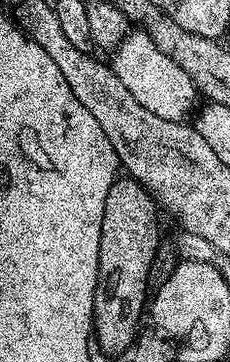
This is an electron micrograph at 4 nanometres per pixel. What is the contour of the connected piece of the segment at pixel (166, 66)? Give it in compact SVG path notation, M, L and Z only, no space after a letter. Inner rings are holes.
M137 29L126 35L125 40L121 42L119 54L121 54L121 67L118 66L116 68L117 76L123 81L123 85L127 85L127 89L131 89L131 93L137 99L142 101L157 99L155 110L159 117L184 120L186 118L185 114L189 110L192 112L198 106L197 99L199 100L199 92L197 86L191 81L191 77L187 77L187 73L183 73L183 69L179 69L176 61L169 57L163 49L159 49L159 45L155 45L153 38L144 30Z

